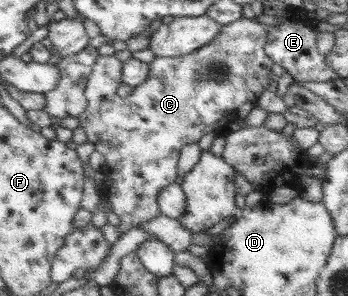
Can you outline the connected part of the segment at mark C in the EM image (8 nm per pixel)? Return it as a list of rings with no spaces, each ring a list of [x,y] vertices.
[[[249,19],[232,22],[205,47],[183,56],[156,57],[150,63],[147,81],[133,88],[125,97],[118,96],[122,81],[120,60],[100,57],[99,68],[89,76],[85,92],[89,106],[77,119],[78,127],[84,130],[88,138],[87,142],[92,143],[105,157],[103,188],[113,212],[121,218],[121,225],[118,226],[121,233],[128,232],[130,228],[140,228],[143,222],[160,216],[160,194],[170,183],[174,183],[174,178],[178,175],[177,160],[182,145],[197,143],[202,135],[211,131],[226,134],[225,128],[237,119],[236,108],[245,102],[257,102],[257,98],[268,86],[273,64],[263,52],[265,36],[264,25]]]

